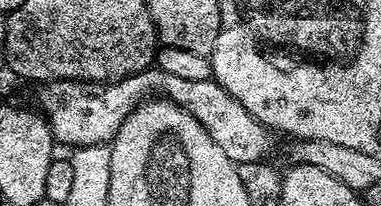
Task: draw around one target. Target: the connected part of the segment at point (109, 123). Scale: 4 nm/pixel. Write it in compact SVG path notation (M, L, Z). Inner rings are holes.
M146 70L136 72L133 76L125 76L116 82L50 80L42 83L38 88L41 89L37 92L38 105L36 104L36 107L49 121L49 129L53 132L54 141L58 145L70 144L70 149L73 150L86 148L92 144L109 144L129 113L135 111L138 104L142 103L150 94L160 94L162 97L172 100L183 110L187 110L187 114L191 114L197 119L199 126L203 126L203 130L207 130L207 134L211 134L213 141L219 146L223 146L223 154L227 154L227 158L231 158L231 162L235 165L260 160L268 161L272 157L269 155L272 154L273 147L276 146L278 140L272 128L263 126L263 122L251 118L251 114L247 114L247 110L243 110L242 103L237 102L231 94L227 94L227 90L223 90L223 86L216 84L212 78L203 82L194 82L184 78L174 78L172 74L166 72Z

